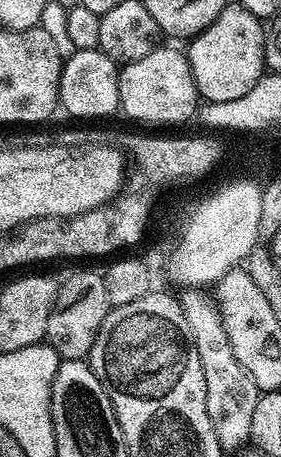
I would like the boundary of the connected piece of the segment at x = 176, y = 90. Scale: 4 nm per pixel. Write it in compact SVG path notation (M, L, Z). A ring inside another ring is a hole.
M159 45L140 61L131 61L118 70L120 110L141 123L185 123L199 111L195 77L184 50Z

